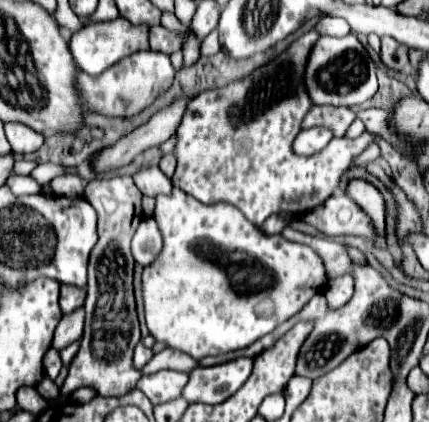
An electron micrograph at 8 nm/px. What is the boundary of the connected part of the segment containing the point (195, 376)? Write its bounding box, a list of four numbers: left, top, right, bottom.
[182,357,252,403]

